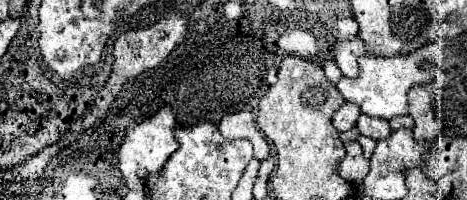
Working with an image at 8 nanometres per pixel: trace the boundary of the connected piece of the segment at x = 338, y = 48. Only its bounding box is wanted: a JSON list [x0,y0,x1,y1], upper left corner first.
[330,38,366,78]

